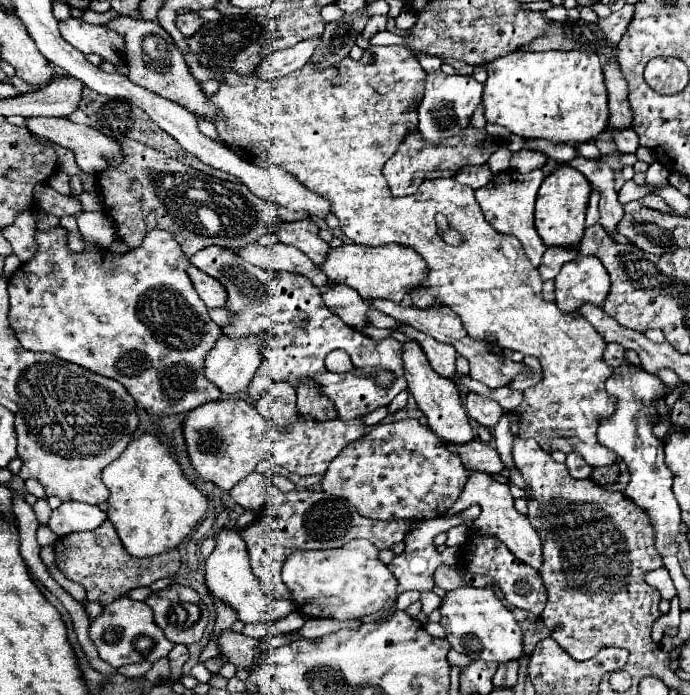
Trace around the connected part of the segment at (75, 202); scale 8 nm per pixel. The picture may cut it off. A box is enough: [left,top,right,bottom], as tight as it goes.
[35,183,83,217]

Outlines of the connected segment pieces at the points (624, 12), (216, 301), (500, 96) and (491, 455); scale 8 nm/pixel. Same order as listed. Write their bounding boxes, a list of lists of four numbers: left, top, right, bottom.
[[597,3,633,49],[187,265,225,307],[483,51,609,143],[445,441,503,473]]

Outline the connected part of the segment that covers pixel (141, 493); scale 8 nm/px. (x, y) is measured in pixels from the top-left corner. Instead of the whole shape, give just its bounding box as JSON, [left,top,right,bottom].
[103,435,207,557]

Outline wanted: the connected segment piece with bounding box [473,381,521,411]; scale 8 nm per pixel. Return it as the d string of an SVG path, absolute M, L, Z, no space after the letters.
M473 381L473 391L487 397L487 399L493 399L497 401L505 411L513 411L519 403L521 403L521 391L513 391L509 387L499 387L499 389L489 389L485 387L483 383L477 383Z

